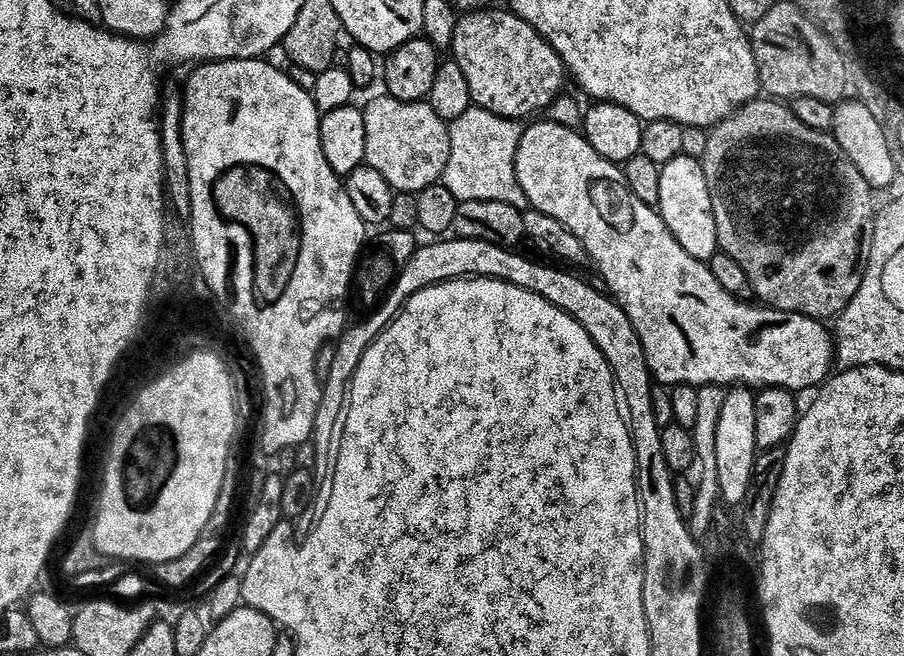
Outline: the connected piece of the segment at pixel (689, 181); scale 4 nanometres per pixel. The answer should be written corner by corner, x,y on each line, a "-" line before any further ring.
676,156
661,167
658,216
664,219
667,231
675,236
693,260
703,262
712,251
717,251
716,215
712,212
712,197
708,195
704,169
697,157
695,160
692,156

